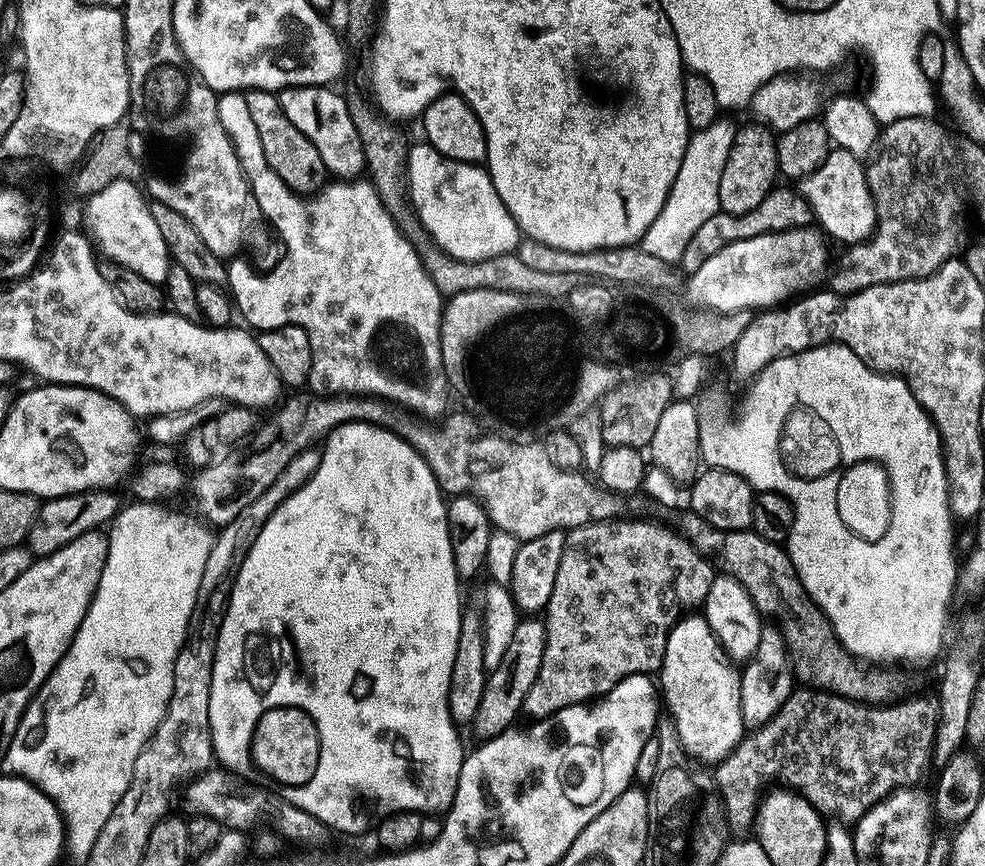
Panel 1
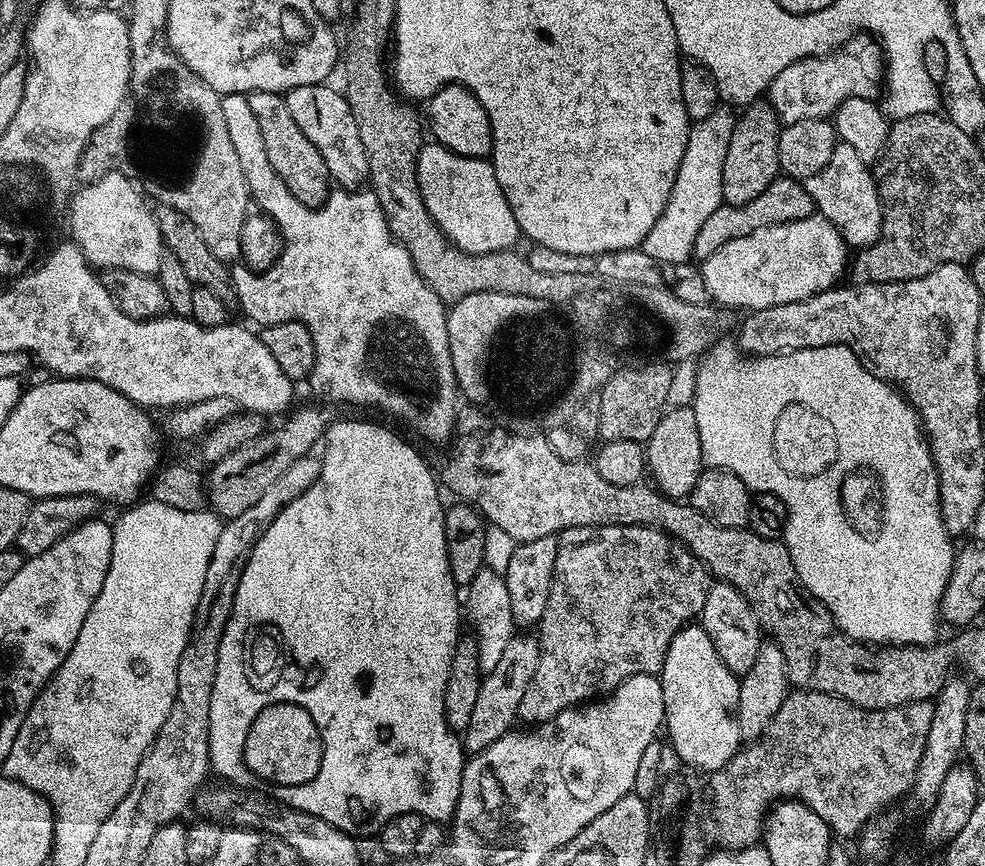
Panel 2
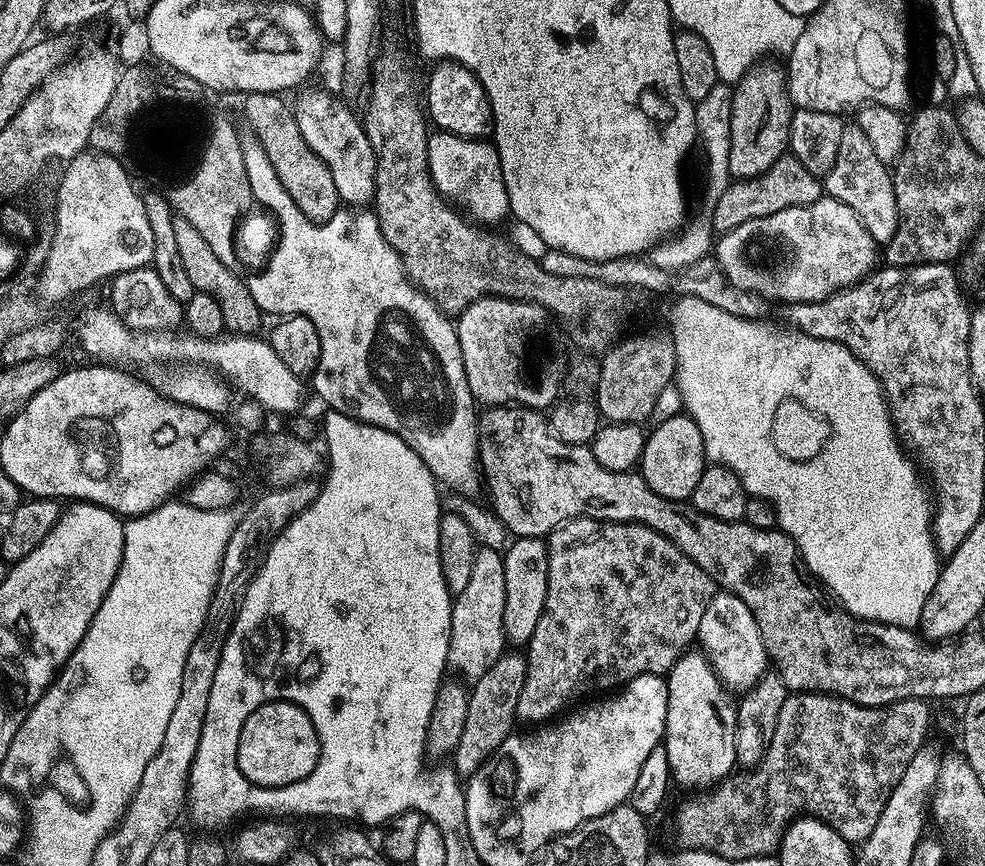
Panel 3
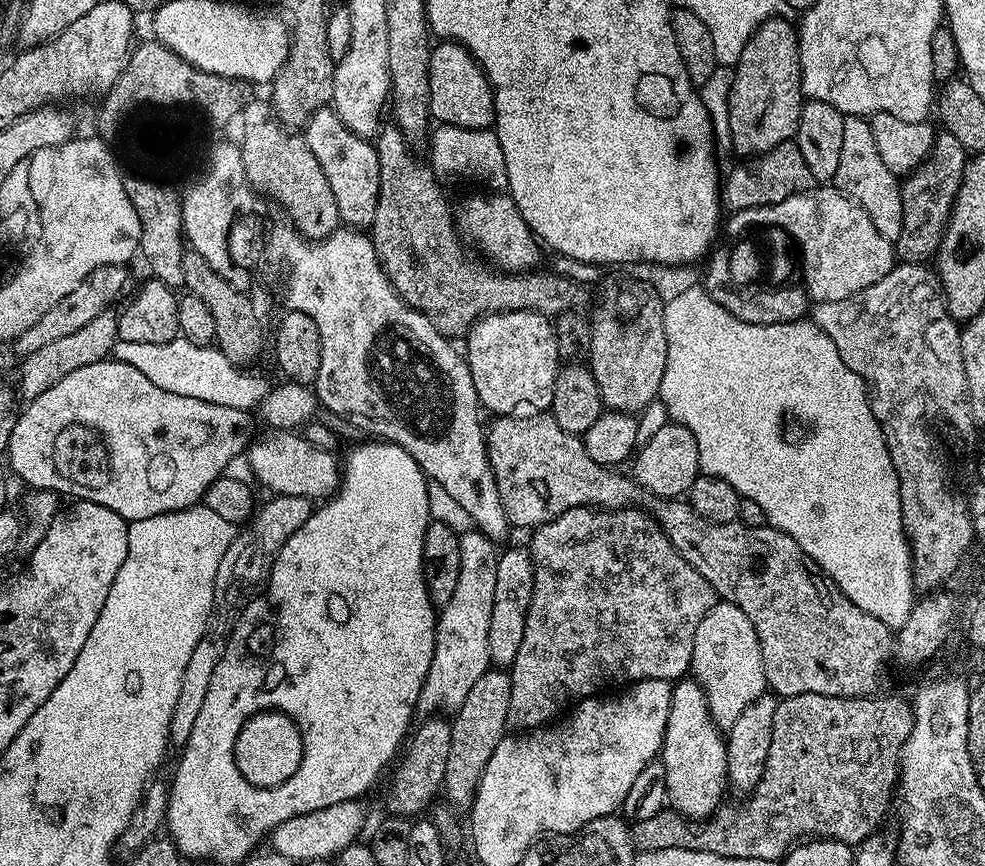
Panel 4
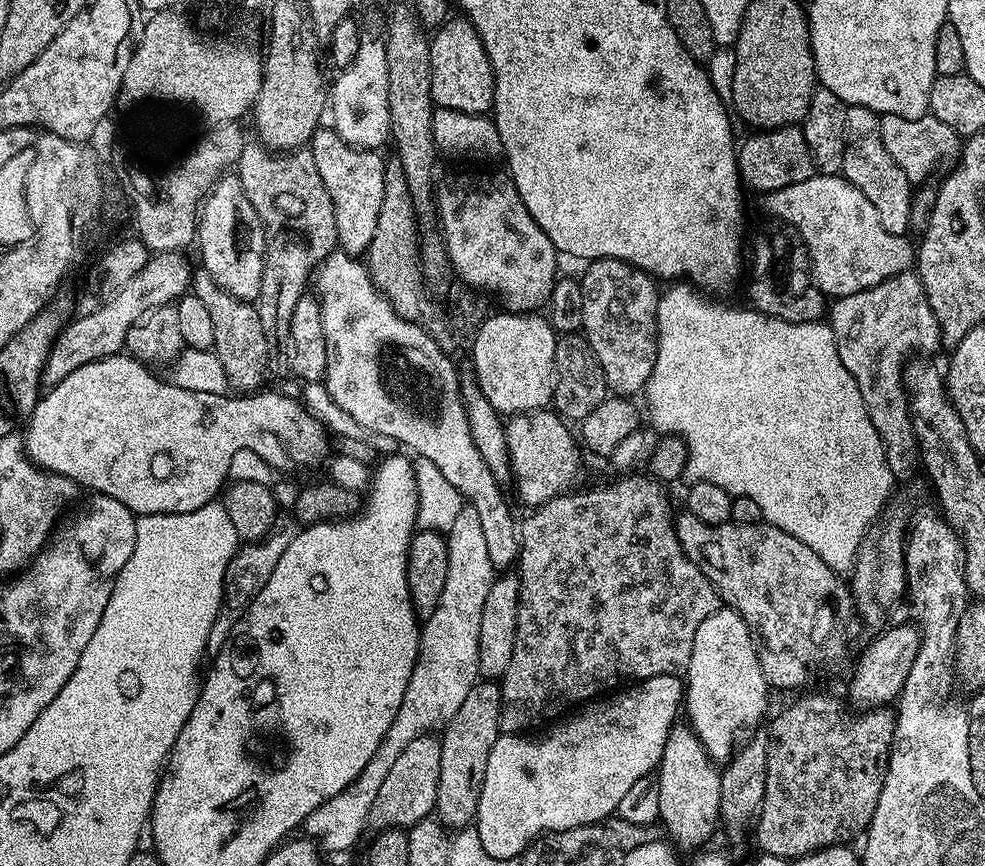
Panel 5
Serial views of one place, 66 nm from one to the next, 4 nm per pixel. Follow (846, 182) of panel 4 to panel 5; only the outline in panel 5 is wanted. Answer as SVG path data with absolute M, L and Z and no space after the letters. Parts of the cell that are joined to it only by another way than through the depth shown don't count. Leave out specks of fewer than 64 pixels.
M863 106L845 107L846 134L844 135L844 157L842 158L842 175L855 188L862 190L870 202L874 202L874 210L878 210L878 218L885 232L905 235L912 223L913 185L902 174L900 167L890 158L880 133L880 116Z

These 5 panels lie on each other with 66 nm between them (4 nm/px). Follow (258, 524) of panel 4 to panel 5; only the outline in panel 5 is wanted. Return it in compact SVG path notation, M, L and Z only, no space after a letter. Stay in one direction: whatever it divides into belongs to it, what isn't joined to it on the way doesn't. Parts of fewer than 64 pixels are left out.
M292 518L283 520L281 519L263 540L256 543L244 542L236 549L234 558L224 575L224 603L221 604L214 626L210 630L206 649L209 657L217 656L220 653L222 646L228 641L228 635L232 633L232 627L240 621L242 614L250 606L250 602L254 602L254 598L260 593L262 586L266 586L266 582L270 582L270 574L274 574L282 554L286 554L286 546L290 546L290 542L294 542L298 524Z

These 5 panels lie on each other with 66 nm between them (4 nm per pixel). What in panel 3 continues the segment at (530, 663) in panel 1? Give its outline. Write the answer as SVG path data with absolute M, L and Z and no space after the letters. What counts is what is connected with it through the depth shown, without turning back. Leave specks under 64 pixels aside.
M505 651L504 655L498 658L498 662L494 662L494 666L490 666L490 670L486 670L486 674L482 674L482 678L478 678L471 685L462 738L458 738L458 746L450 754L450 764L457 777L467 778L474 775L478 766L484 764L498 745L506 737L513 735L512 724L517 723L518 694L522 694L522 682L528 665L527 659L516 652L519 651Z

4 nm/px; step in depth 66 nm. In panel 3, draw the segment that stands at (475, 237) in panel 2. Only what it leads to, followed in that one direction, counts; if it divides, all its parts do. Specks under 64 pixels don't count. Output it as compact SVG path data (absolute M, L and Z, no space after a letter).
M433 131L428 138L428 174L444 200L451 202L457 209L465 208L477 220L475 221L477 225L496 224L503 216L509 215L508 195L506 186L502 182L502 166L496 153L495 143L487 139L467 140L449 132Z

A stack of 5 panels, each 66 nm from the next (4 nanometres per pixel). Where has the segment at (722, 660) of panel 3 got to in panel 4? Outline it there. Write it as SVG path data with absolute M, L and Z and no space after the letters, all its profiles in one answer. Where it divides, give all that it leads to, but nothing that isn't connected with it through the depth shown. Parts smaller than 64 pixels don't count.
M717 602L706 618L698 622L690 672L707 696L708 712L720 730L732 728L738 714L742 714L742 710L746 710L754 698L765 695L768 683L762 670L758 634L754 634L750 618L746 618L738 606Z

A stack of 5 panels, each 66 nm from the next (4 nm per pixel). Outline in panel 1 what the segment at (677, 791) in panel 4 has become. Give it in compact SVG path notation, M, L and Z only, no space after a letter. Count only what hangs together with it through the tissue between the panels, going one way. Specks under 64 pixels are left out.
M702 614L681 615L668 635L664 665L658 673L658 688L661 693L664 691L667 713L672 717L685 750L705 766L715 766L726 760L746 735L740 705L740 672L732 668L735 668L733 661L728 659L724 647L717 642L706 618Z

